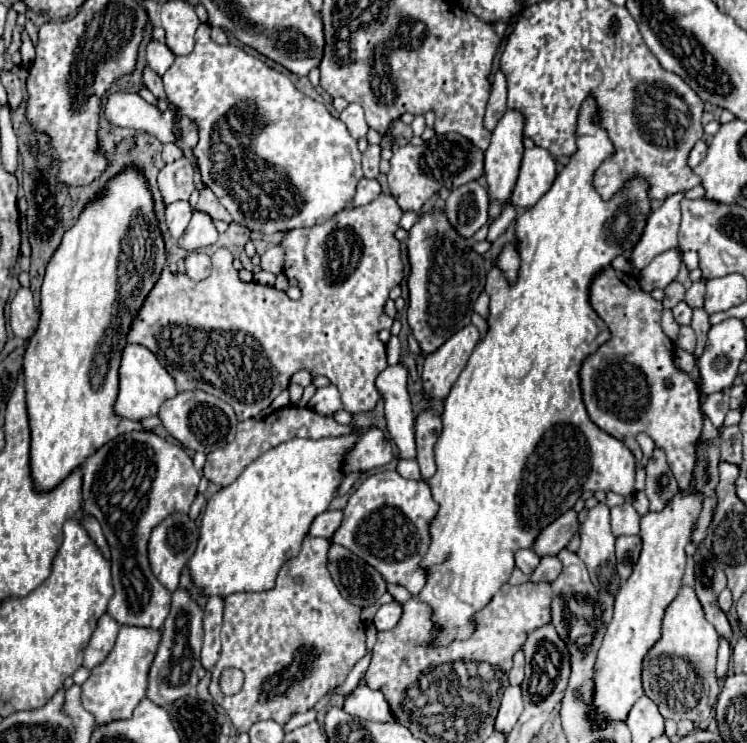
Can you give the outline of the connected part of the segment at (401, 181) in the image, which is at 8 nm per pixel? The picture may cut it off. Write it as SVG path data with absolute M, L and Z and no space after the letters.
M459 133L435 135L427 143L413 147L401 145L391 159L391 171L387 173L389 189L403 211L419 211L441 187L461 187L469 181L483 177L483 151Z

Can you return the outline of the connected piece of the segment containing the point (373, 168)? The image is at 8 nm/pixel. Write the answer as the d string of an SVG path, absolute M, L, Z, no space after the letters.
M369 145L363 153L363 173L367 179L377 179L379 175L379 159L381 159L381 147Z

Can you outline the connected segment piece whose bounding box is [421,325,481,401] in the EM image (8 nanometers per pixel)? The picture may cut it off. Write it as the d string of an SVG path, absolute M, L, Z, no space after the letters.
M467 325L461 331L457 331L449 341L445 341L435 353L425 357L421 375L423 391L433 401L441 401L449 395L449 389L461 375L479 339L479 329L475 325Z

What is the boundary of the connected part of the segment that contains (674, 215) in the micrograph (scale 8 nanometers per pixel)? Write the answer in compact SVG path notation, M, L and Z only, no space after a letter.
M675 193L667 197L659 209L651 213L647 227L643 231L643 237L633 249L633 255L631 255L633 267L643 269L659 253L677 247L677 231L681 223L681 211L679 211L681 199L683 195Z

